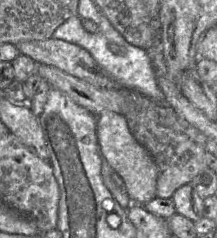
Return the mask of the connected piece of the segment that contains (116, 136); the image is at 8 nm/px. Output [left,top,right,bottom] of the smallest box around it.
[96,111,157,205]

